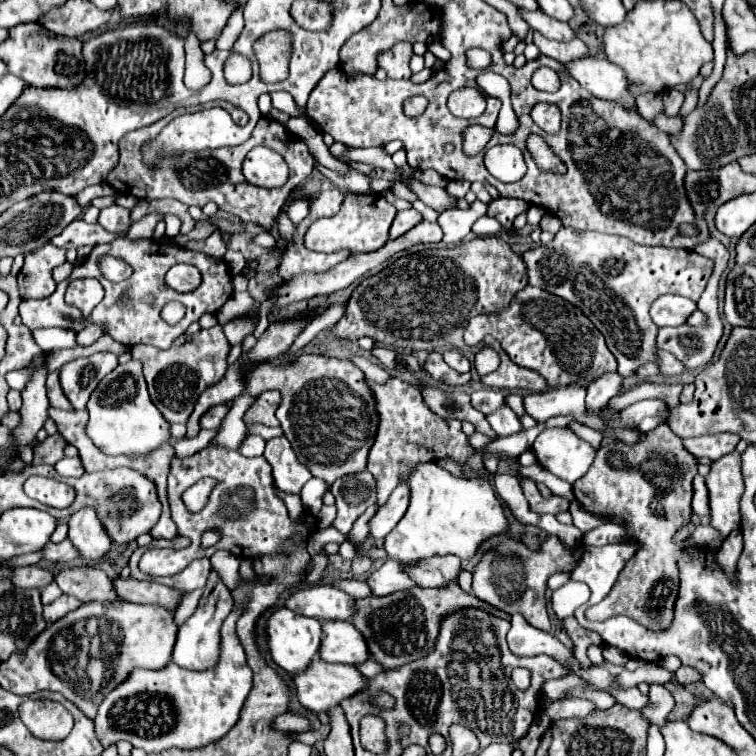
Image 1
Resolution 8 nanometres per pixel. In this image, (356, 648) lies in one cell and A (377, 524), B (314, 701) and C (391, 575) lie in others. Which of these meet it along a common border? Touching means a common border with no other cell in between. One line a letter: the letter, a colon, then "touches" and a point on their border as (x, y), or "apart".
A: apart
B: touches (334, 662)
C: apart

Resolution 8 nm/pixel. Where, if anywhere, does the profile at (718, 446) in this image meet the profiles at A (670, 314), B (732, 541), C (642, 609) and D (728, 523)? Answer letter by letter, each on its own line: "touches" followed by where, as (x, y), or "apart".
A: apart
B: apart
C: touches (687, 450)
D: touches (724, 455)

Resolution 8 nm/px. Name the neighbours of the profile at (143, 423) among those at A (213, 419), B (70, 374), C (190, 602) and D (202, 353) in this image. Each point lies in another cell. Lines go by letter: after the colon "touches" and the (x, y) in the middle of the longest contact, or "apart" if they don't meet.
A: apart
B: touches (98, 383)
C: apart
D: touches (149, 392)

